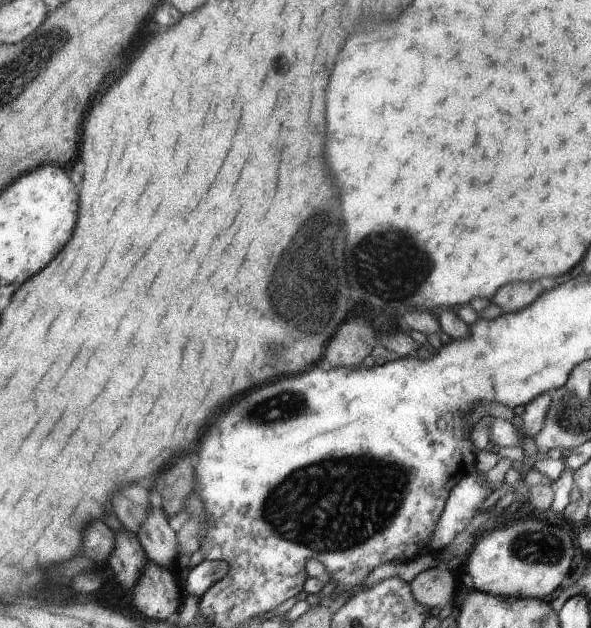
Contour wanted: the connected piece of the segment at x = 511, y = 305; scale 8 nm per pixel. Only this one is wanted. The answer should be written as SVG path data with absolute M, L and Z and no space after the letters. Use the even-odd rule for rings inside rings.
M510 282L510 286L502 286L498 294L490 299L504 312L519 312L535 302L544 292L538 282Z

